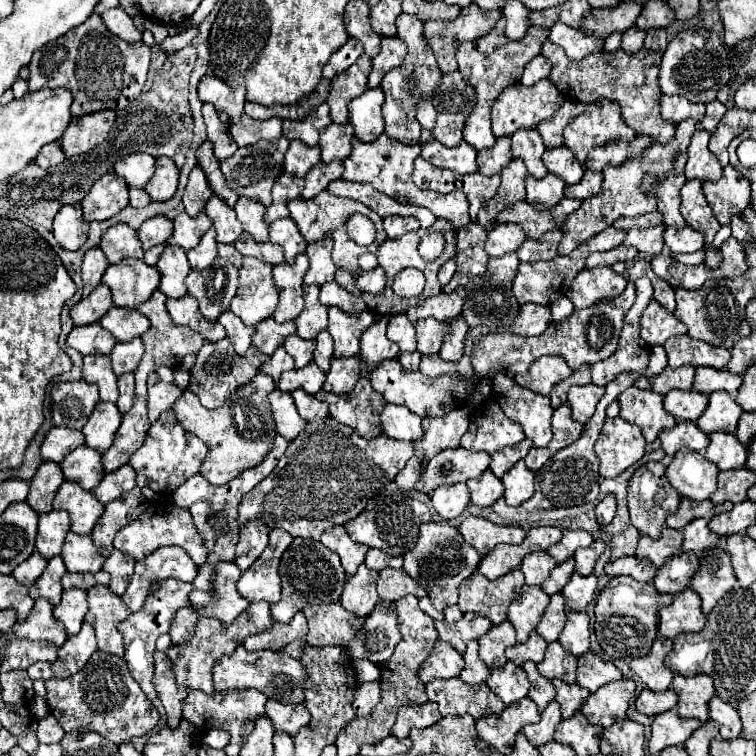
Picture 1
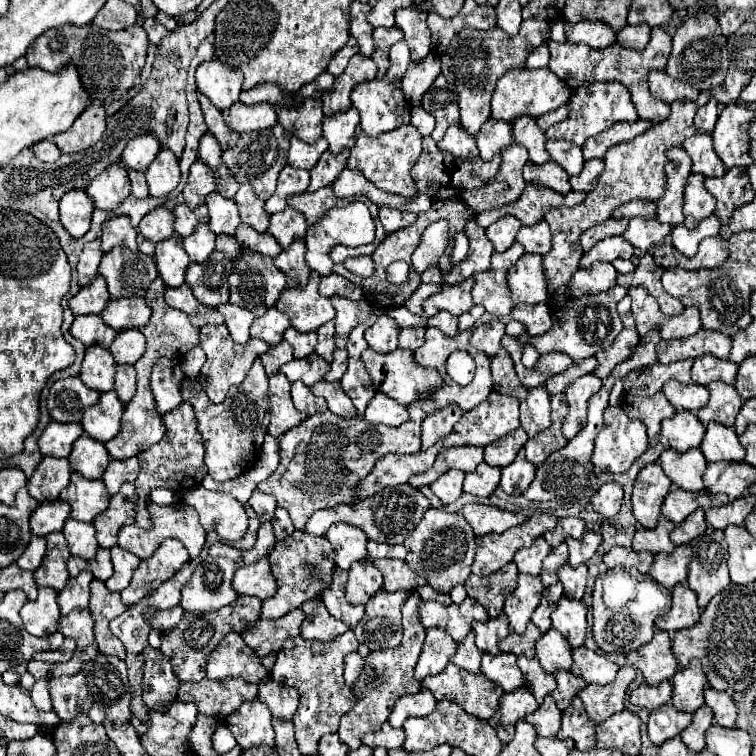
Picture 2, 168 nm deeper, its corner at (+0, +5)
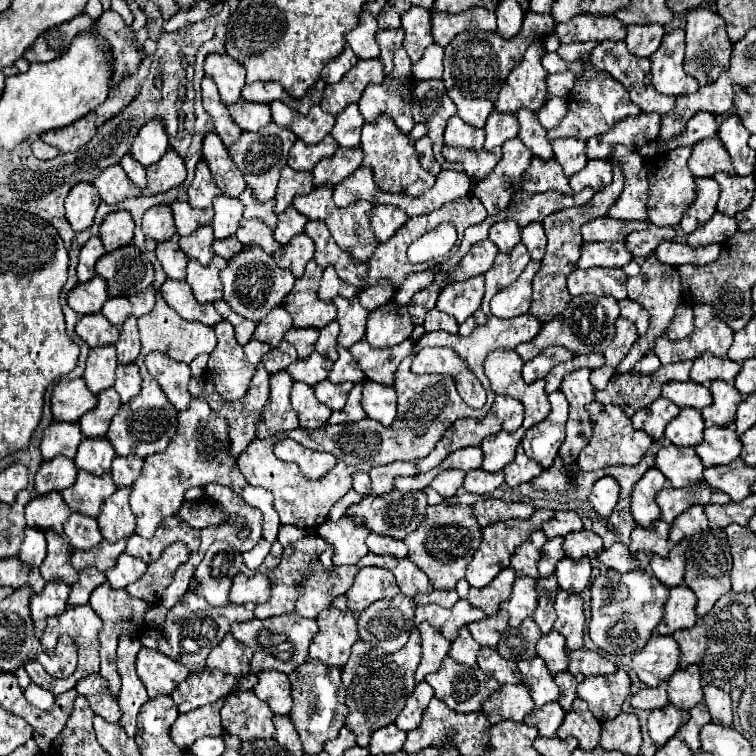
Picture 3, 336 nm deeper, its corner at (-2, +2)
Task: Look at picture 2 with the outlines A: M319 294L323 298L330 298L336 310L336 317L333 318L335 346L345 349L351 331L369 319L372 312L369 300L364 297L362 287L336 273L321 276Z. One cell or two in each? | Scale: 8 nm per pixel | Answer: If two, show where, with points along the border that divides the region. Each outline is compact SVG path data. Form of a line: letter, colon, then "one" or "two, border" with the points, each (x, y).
A: two, border (329, 297), (334, 294), (342, 295), (353, 301), (363, 297)

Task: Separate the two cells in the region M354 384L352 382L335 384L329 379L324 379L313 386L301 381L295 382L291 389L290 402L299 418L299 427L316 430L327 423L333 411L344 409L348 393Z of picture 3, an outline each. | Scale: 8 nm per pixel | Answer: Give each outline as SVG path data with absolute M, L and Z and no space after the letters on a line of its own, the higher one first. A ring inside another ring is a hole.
M324 379L324 381L313 385L313 388L320 402L333 409L333 411L342 411L348 400L348 393L352 390L354 384L352 382L335 384L329 379Z
M301 381L293 384L290 402L299 418L299 427L305 430L316 430L332 416L333 409L317 399L313 386Z

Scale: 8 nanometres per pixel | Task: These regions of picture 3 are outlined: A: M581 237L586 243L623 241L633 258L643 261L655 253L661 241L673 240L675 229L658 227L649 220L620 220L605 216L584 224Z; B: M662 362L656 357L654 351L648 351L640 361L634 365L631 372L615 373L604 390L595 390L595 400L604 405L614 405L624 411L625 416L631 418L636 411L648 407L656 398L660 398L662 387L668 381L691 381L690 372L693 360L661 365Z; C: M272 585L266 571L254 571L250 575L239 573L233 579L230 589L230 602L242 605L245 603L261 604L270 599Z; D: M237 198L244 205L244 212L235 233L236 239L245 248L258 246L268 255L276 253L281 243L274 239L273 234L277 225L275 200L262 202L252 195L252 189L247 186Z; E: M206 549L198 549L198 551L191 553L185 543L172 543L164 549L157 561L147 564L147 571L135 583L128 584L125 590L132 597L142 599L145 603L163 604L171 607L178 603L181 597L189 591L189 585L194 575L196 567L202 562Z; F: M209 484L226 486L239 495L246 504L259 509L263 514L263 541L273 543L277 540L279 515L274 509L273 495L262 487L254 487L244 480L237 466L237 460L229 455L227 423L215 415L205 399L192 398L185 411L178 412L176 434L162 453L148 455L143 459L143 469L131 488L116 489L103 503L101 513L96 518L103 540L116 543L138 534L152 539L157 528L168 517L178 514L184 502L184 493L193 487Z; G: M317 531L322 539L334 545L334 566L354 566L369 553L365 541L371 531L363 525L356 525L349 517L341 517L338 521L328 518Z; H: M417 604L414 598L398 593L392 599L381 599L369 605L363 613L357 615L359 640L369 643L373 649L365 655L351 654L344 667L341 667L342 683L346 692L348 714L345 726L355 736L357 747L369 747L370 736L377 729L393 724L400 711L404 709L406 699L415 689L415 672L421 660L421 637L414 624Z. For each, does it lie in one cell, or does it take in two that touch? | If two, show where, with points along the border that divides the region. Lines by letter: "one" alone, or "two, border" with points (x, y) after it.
A: two, border (649, 222), (646, 228), (634, 230), (625, 241)
B: two, border (661, 366), (650, 374), (630, 372)
C: one
D: two, border (243, 218), (255, 217), (272, 229)
E: two, border (191, 553), (173, 573), (172, 580), (163, 591), (160, 602)
F: two, border (131, 488), (128, 503), (135, 518), (135, 533)
G: one
H: two, border (414, 625), (409, 631), (407, 641), (394, 652), (386, 652), (378, 647), (373, 648)

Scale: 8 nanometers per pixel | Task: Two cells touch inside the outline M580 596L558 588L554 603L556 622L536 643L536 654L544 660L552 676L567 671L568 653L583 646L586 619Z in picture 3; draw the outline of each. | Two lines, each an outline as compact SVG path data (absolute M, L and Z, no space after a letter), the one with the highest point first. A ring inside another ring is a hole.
M558 588L554 610L557 618L553 628L564 636L567 650L581 649L584 638L583 601L580 594L568 593Z
M554 628L543 634L536 643L536 654L544 660L552 676L567 671L568 653L564 636Z

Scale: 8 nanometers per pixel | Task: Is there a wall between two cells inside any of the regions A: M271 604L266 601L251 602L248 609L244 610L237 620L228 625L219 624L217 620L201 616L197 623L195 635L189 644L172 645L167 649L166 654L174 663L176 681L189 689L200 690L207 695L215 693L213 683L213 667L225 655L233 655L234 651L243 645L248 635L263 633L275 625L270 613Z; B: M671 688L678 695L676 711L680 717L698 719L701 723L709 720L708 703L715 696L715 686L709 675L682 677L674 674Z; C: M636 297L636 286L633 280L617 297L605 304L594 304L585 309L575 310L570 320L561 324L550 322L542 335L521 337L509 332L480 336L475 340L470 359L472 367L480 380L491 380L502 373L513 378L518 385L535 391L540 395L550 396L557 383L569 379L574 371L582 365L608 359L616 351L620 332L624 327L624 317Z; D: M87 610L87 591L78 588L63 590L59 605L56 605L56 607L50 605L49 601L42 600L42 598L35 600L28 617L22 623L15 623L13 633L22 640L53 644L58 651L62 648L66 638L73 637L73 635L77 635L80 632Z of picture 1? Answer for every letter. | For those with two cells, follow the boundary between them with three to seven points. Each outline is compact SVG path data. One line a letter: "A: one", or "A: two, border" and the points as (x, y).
A: one
B: one
C: two, border (572, 372), (559, 355), (545, 354), (540, 356), (525, 371), (518, 372), (512, 377)
D: two, border (53, 607), (52, 616), (62, 626), (67, 637)

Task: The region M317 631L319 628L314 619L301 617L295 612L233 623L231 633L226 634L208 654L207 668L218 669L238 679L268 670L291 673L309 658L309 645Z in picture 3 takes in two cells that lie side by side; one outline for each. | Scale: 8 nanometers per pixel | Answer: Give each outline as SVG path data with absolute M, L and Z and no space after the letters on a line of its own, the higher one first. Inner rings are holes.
M295 612L269 619L254 618L242 623L233 623L231 628L234 639L252 649L251 674L260 674L268 670L287 674L296 670L296 667L309 658L309 645L317 631L319 628L314 619L301 617Z
M228 633L208 654L207 668L218 669L241 679L251 674L252 656L250 647L236 641L234 636Z

